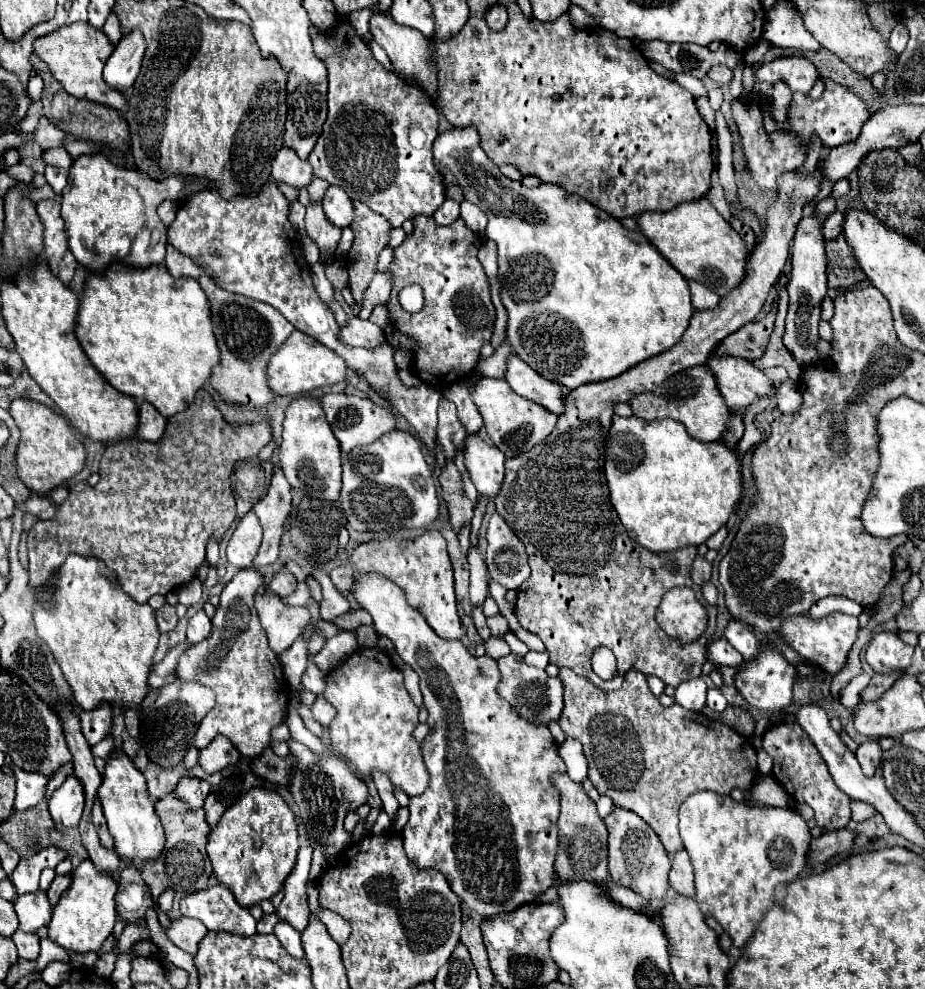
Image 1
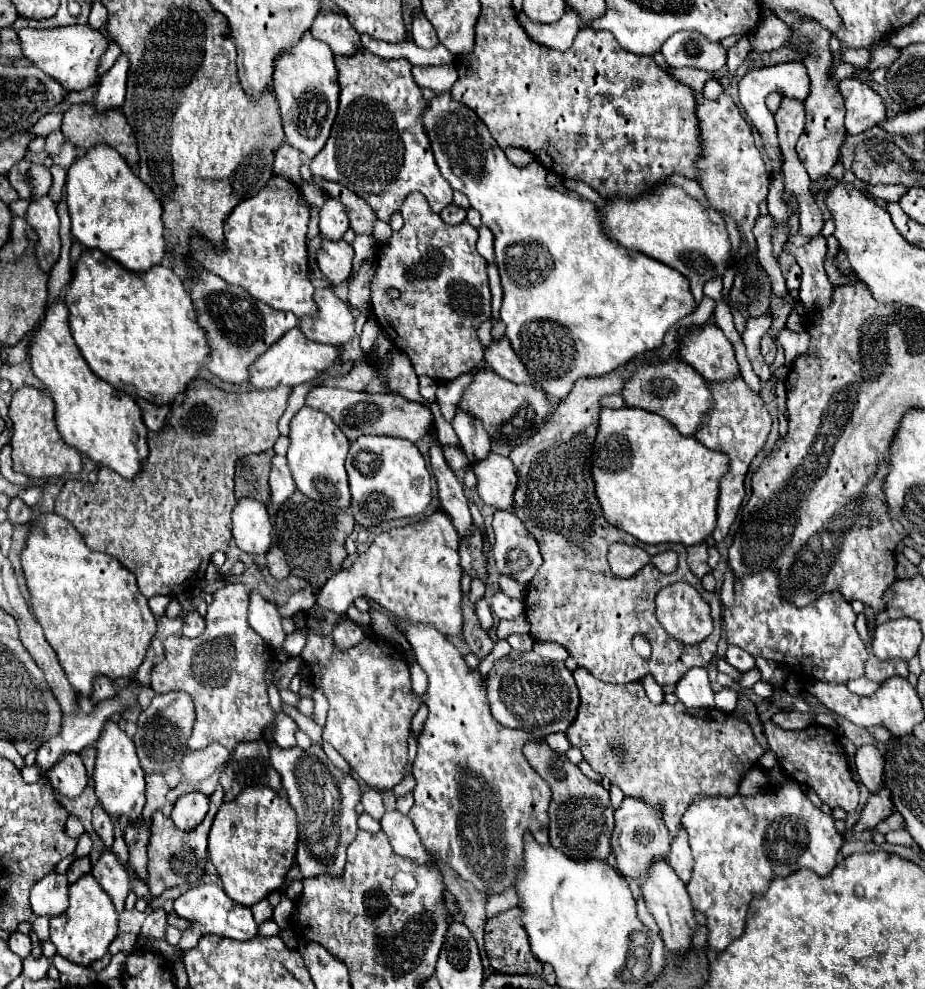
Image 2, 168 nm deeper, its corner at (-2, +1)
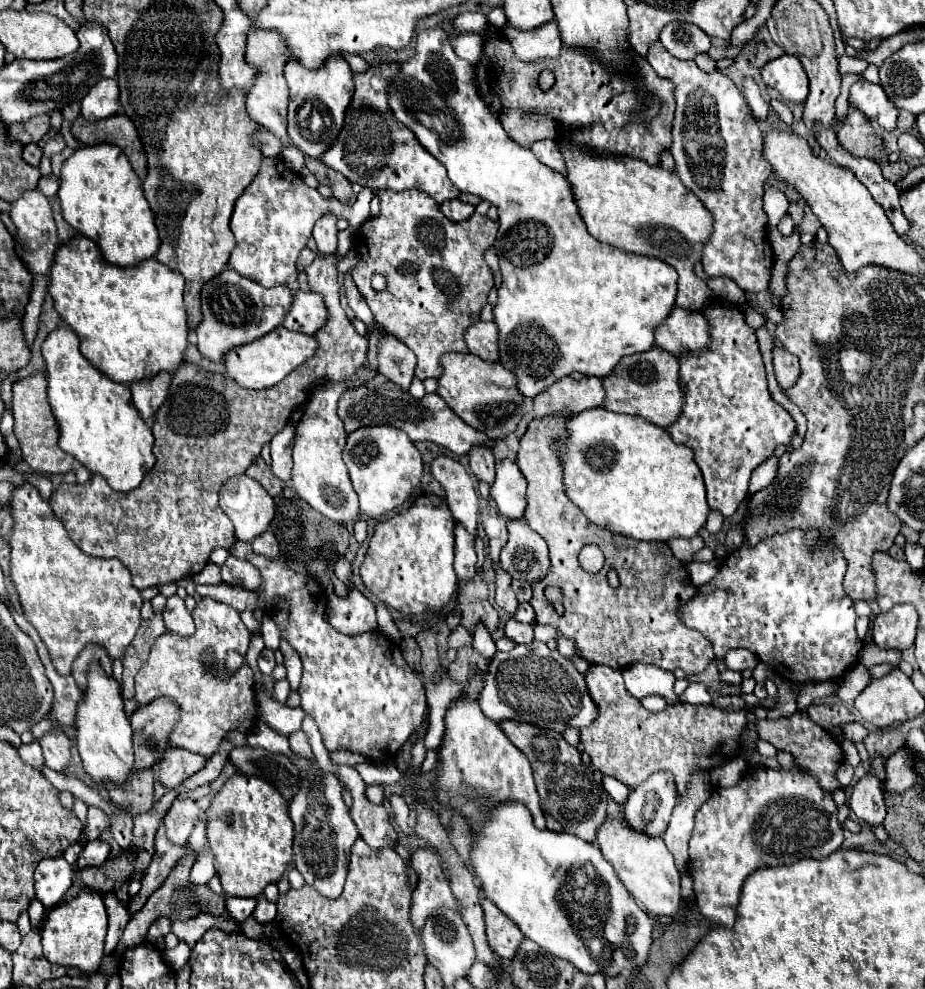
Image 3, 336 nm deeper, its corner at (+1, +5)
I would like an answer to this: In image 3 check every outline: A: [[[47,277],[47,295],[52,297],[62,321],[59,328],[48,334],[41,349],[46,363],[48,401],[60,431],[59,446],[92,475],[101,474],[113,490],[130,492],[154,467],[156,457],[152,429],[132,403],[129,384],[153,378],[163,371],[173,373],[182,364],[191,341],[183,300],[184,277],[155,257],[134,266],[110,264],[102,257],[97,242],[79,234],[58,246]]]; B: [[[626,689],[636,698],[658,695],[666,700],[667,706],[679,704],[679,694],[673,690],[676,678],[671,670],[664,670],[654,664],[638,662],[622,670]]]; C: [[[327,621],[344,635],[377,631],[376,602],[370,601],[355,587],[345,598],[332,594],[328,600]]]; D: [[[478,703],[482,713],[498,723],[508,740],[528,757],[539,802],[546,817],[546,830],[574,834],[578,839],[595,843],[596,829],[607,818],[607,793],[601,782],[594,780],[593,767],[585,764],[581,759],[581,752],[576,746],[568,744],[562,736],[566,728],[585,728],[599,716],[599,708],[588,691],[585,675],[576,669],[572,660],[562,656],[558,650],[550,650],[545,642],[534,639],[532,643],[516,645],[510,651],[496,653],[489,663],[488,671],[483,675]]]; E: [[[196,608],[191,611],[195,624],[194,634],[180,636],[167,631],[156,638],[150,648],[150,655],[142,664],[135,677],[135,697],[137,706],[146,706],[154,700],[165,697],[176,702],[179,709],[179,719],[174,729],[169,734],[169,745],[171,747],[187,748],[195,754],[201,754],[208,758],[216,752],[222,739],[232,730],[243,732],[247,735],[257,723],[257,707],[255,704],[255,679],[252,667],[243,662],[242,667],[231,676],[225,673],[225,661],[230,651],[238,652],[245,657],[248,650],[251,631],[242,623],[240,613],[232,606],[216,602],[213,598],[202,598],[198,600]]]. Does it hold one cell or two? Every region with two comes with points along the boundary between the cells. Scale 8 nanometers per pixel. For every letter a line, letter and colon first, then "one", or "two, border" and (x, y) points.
A: two, border (62, 324), (75, 333), (79, 341), (79, 350), (92, 364), (111, 379), (128, 385)
B: one
C: one
D: two, border (497, 722), (502, 720), (525, 721), (561, 733)
E: one

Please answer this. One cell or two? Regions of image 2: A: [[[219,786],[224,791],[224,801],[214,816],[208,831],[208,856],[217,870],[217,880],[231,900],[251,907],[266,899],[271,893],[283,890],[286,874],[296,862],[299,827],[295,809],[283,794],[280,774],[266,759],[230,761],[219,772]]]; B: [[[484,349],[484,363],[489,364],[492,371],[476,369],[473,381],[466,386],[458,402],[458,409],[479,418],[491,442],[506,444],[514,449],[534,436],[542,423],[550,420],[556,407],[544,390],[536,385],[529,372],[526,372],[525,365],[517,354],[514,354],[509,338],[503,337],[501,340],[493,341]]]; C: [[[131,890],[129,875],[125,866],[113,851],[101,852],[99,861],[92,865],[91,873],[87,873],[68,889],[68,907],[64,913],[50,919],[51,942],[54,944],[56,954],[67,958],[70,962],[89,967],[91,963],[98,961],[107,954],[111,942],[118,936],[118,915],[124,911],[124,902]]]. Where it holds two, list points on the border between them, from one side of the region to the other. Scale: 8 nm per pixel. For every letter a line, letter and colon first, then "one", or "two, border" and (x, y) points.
A: two, border (282, 794), (266, 785), (256, 784), (245, 787), (232, 799), (223, 801)
B: two, border (491, 371), (514, 383), (535, 385)
C: two, border (92, 873), (96, 882), (109, 896), (118, 914)

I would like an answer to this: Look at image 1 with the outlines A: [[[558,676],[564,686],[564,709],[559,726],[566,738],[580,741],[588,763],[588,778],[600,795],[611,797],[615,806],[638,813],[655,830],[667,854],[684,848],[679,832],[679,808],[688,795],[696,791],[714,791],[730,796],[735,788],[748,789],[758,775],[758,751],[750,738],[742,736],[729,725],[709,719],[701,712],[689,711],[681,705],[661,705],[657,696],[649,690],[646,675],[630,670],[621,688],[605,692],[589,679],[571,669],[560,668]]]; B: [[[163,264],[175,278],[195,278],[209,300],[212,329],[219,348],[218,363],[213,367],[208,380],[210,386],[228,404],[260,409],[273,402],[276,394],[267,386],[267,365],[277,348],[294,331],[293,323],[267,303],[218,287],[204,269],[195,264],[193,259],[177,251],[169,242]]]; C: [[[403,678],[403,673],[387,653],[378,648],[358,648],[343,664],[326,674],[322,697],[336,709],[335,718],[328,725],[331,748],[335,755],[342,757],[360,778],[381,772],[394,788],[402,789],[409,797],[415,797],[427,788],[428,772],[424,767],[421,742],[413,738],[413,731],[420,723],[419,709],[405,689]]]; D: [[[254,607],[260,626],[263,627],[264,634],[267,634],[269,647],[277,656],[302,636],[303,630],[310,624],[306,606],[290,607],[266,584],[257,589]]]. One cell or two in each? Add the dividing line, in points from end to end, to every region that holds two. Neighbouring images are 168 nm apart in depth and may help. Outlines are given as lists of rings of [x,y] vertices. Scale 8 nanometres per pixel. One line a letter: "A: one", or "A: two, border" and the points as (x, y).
A: one
B: one
C: one
D: one

